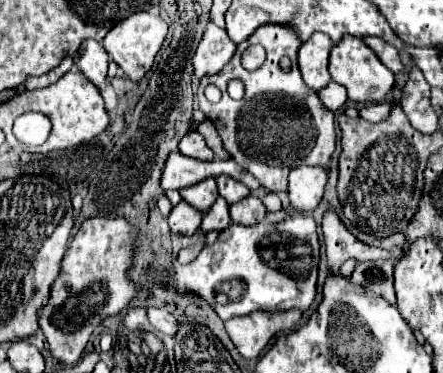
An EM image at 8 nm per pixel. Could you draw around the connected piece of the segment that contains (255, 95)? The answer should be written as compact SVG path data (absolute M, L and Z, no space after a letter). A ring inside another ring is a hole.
M265 25L259 27L245 43L237 45L237 53L217 75L203 77L199 83L199 107L207 115L207 119L215 125L223 147L231 153L231 157L249 171L265 189L279 193L287 189L287 175L293 167L299 165L325 165L329 167L331 153L335 151L335 125L333 113L319 101L317 93L311 87L305 87L299 67L297 67L297 51L299 37L293 29L281 25ZM261 43L267 51L267 61L257 71L245 71L241 67L241 53L253 45ZM287 55L291 59L291 69L283 71L279 67L279 59ZM231 79L241 79L247 87L247 93L241 101L233 101L227 95L227 83ZM205 85L217 85L223 93L219 103L209 103L203 95Z

